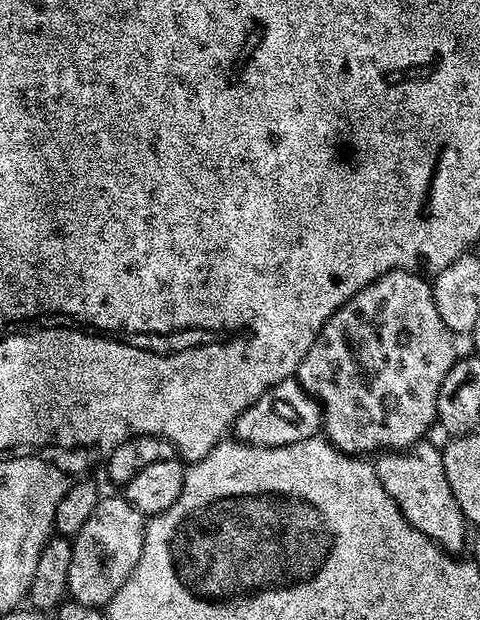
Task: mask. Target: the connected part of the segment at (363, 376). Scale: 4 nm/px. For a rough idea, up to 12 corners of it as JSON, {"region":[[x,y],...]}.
{"region":[[387,271],[295,378],[368,457],[421,442],[458,360],[431,282]]}

